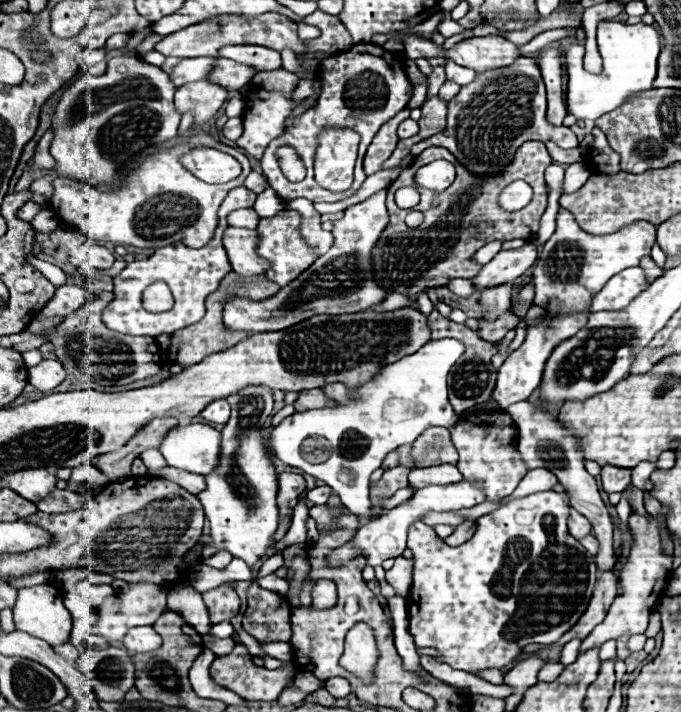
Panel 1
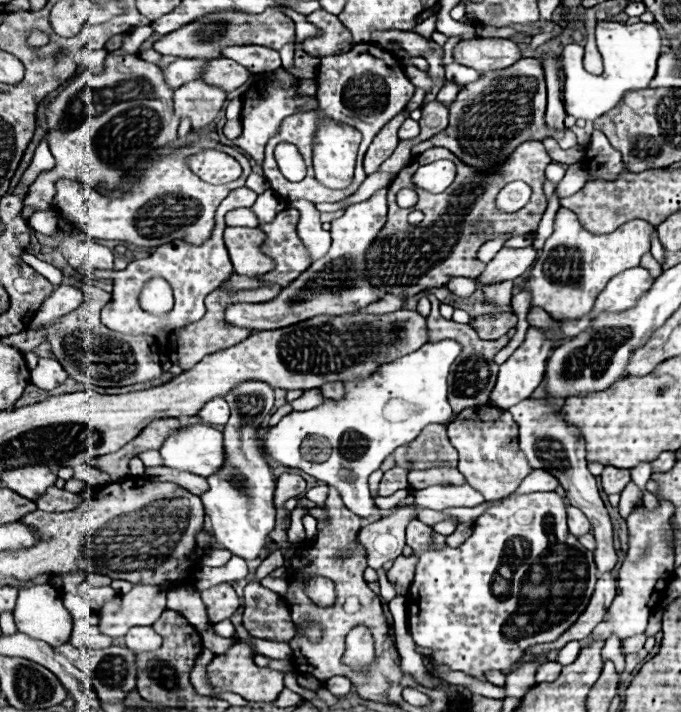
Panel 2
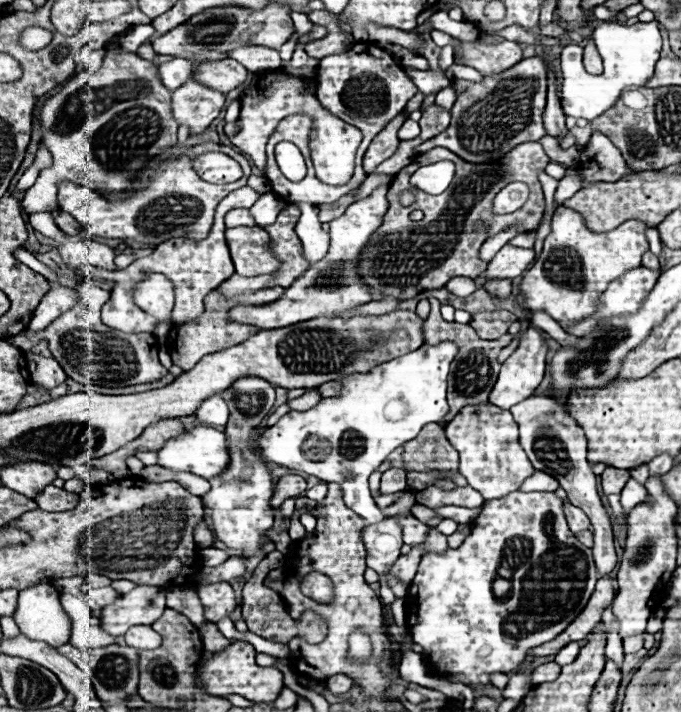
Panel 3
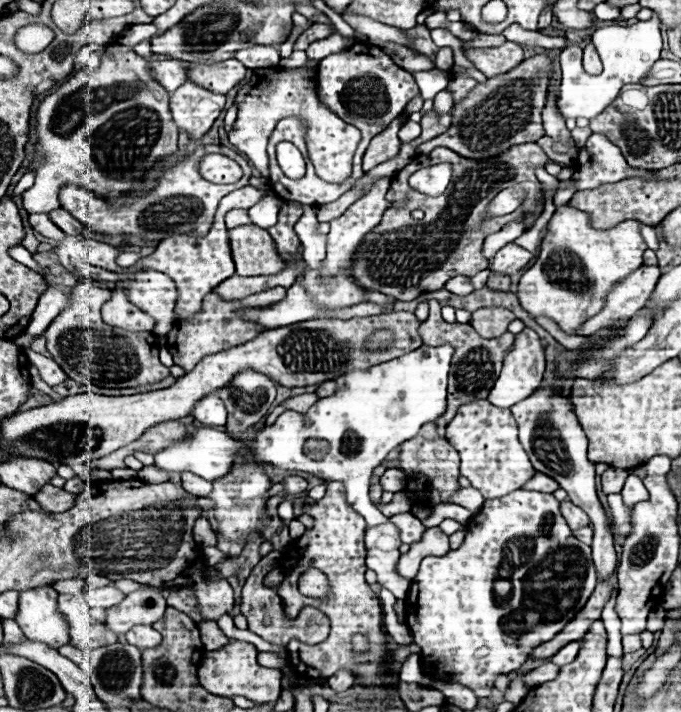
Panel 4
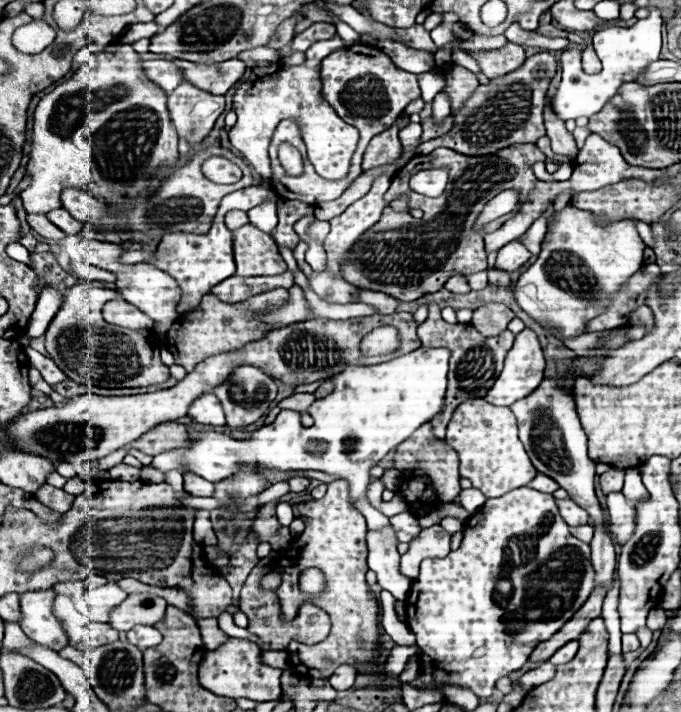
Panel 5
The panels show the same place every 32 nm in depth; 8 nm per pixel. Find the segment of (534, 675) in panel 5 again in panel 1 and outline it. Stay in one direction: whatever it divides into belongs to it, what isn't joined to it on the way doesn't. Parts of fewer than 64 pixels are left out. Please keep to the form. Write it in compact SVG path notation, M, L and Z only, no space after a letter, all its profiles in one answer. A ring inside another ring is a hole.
M556 662L556 664L544 664L542 668L540 668L540 672L538 672L538 682L554 682L558 676L560 676L560 672L564 670L564 666L560 664L560 662Z

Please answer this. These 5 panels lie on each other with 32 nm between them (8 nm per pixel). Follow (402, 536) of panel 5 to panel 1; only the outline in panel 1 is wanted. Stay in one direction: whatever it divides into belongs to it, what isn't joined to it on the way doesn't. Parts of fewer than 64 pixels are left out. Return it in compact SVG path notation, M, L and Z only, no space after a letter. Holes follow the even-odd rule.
M550 490L510 500L490 514L480 516L476 520L474 536L456 548L440 542L432 526L414 522L414 526L408 530L408 548L412 550L416 562L414 582L406 602L410 632L416 640L416 646L436 648L438 662L450 664L454 670L464 670L478 676L480 670L506 670L506 666L520 656L524 646L554 644L564 632L568 632L584 614L598 580L594 556L568 534L568 510L570 504L566 492L558 494ZM498 578L508 582L508 596L498 596L494 592Z

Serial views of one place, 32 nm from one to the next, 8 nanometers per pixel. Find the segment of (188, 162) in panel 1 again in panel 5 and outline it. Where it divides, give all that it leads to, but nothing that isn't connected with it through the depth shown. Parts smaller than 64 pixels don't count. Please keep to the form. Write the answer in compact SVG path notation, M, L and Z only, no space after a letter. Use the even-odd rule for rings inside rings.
M212 156L204 162L202 170L204 170L206 178L210 178L212 182L218 182L218 184L234 184L234 182L238 182L238 178L242 178L240 168L226 158Z

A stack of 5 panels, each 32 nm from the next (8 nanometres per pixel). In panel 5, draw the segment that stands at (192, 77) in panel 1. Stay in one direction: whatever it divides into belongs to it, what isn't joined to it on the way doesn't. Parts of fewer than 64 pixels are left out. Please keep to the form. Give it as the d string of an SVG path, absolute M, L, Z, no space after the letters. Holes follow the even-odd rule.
M146 60L142 68L146 70L146 76L152 82L158 82L158 86L162 86L166 92L172 92L174 86L182 84L180 70L170 60Z

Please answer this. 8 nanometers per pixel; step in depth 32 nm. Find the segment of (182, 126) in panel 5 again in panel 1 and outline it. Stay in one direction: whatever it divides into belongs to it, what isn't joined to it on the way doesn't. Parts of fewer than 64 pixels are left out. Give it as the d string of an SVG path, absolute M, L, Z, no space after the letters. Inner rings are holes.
M202 80L202 82L190 82L186 86L180 86L176 90L174 104L180 114L192 112L194 126L200 126L216 116L218 108L224 104L226 98L228 92L222 86Z

